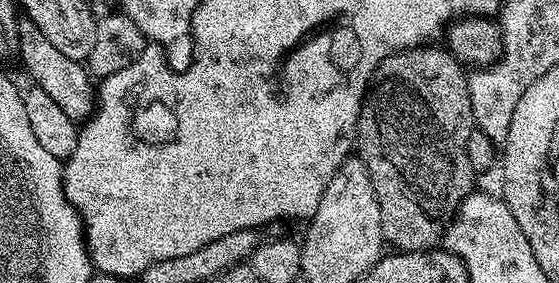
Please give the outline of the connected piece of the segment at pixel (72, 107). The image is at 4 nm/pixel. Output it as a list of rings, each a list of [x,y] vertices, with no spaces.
[[[26,17],[19,19],[17,59],[23,62],[24,69],[31,74],[30,82],[34,86],[40,87],[45,93],[49,93],[49,97],[53,97],[53,101],[57,101],[57,106],[70,119],[86,121],[91,118],[91,112],[94,111],[97,102],[97,91],[86,66],[80,60],[65,57],[65,53],[60,53],[56,47],[49,45],[49,41],[45,41],[41,29],[37,29],[37,25],[33,25],[33,21]]]

